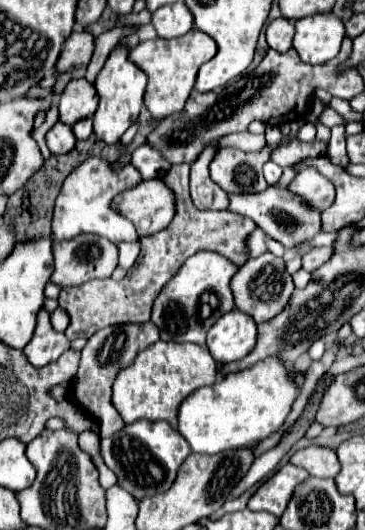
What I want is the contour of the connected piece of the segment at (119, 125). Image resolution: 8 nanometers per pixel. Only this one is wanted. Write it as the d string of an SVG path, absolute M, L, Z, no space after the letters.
M117 46L111 56L107 58L103 70L99 72L95 80L95 90L99 96L99 108L93 114L93 134L105 142L105 144L117 144L125 130L133 126L139 120L141 108L143 108L143 94L147 86L147 76L127 60L129 50L123 46Z

